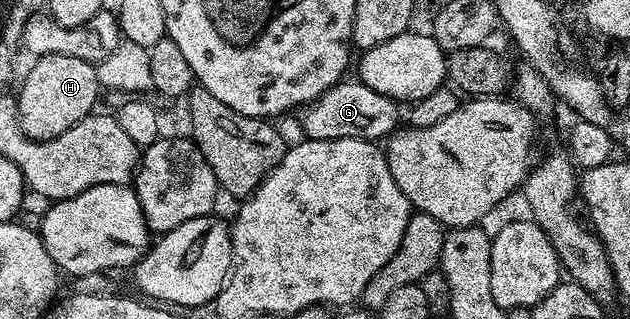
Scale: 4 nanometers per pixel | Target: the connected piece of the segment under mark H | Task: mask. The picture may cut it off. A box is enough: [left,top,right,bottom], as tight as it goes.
[16,54,100,141]

